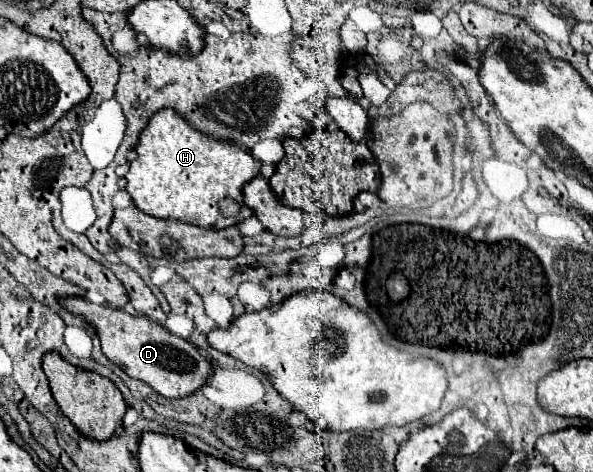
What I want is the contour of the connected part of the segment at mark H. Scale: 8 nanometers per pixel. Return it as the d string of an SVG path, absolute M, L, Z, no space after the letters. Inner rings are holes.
M159 110L149 118L149 124L145 126L145 130L139 136L139 144L137 144L137 158L129 164L129 172L127 172L127 186L125 190L129 192L133 204L155 218L173 218L179 222L187 222L187 224L195 224L199 228L215 228L215 230L223 230L229 226L235 226L243 220L247 220L249 216L253 216L253 212L243 203L243 194L241 188L245 182L249 182L251 178L255 178L259 174L259 162L245 150L223 142L223 140L213 140L213 138L205 138L205 134L193 130L189 124L185 124L185 120L181 120L177 114L169 110ZM223 198L233 198L235 202L239 202L240 210L237 216L225 218L219 210L219 202Z

